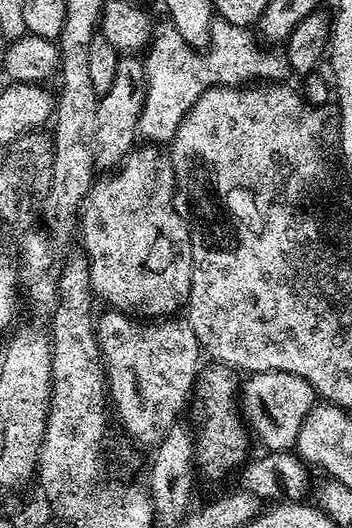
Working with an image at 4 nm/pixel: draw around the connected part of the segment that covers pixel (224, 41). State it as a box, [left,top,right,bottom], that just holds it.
[137,17,269,144]

